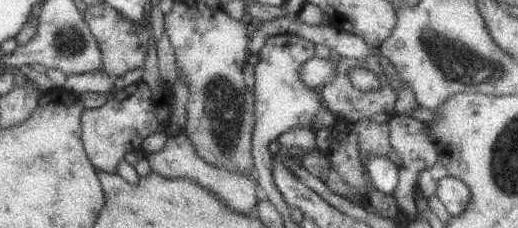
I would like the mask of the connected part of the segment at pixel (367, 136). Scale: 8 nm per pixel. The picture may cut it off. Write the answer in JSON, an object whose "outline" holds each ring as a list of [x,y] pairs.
{"outline":[[[362,118],[353,123],[353,127],[358,133],[357,149],[362,166],[365,166],[369,157],[383,156],[399,167],[401,157],[391,149],[389,127],[386,122],[375,123]]]}

